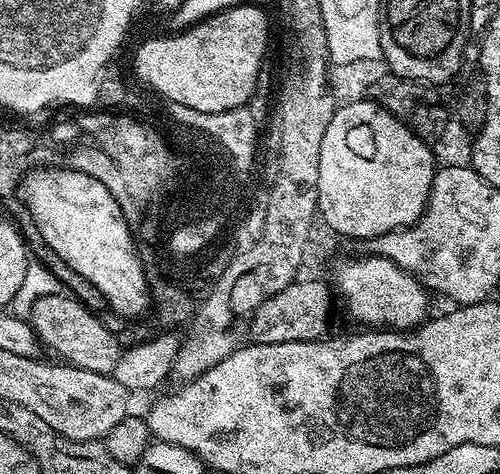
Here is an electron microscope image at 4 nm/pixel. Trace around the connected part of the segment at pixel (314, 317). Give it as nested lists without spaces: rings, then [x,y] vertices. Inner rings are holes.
[[[325,280],[295,281],[274,297],[262,303],[250,317],[249,338],[260,344],[285,344],[286,341],[302,341],[323,338],[327,334],[330,307],[334,297]]]

